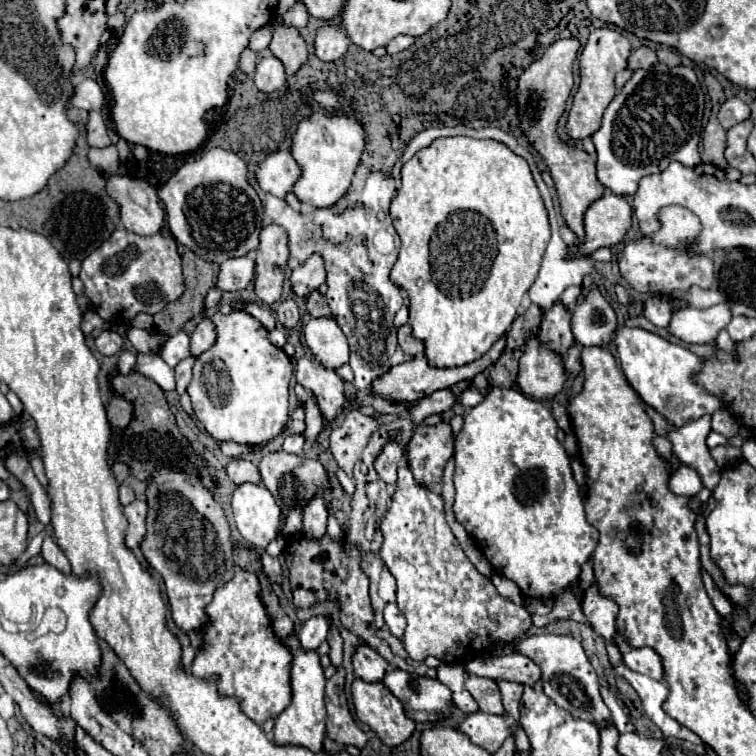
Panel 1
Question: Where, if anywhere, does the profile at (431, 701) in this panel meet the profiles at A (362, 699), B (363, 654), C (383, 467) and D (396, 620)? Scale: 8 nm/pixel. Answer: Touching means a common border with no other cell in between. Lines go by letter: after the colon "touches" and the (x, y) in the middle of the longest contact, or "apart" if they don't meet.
A: touches (399, 701)
B: touches (386, 673)
C: apart
D: apart

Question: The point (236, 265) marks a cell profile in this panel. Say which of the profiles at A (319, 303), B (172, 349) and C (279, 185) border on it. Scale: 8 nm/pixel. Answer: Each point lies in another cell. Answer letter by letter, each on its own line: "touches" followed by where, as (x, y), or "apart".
A: apart
B: apart
C: apart

